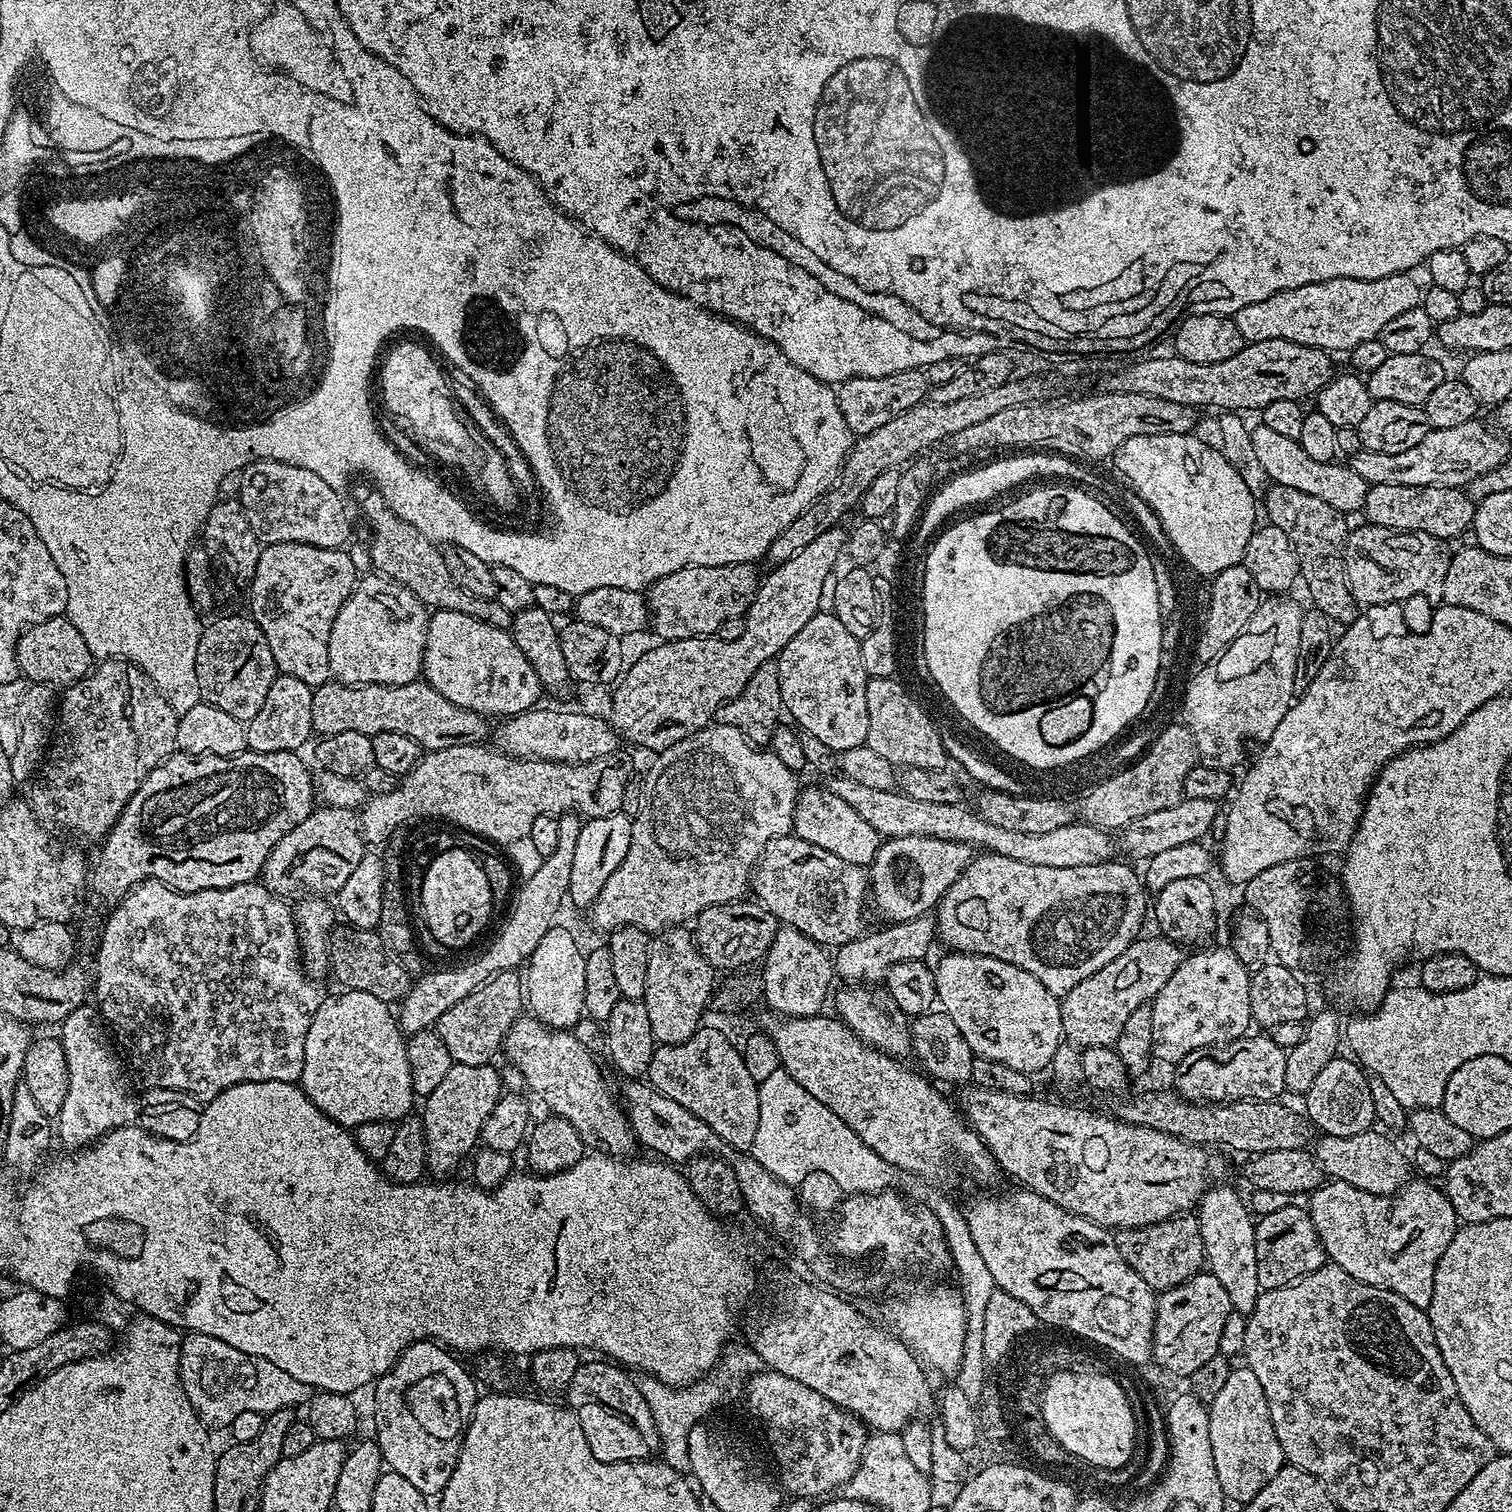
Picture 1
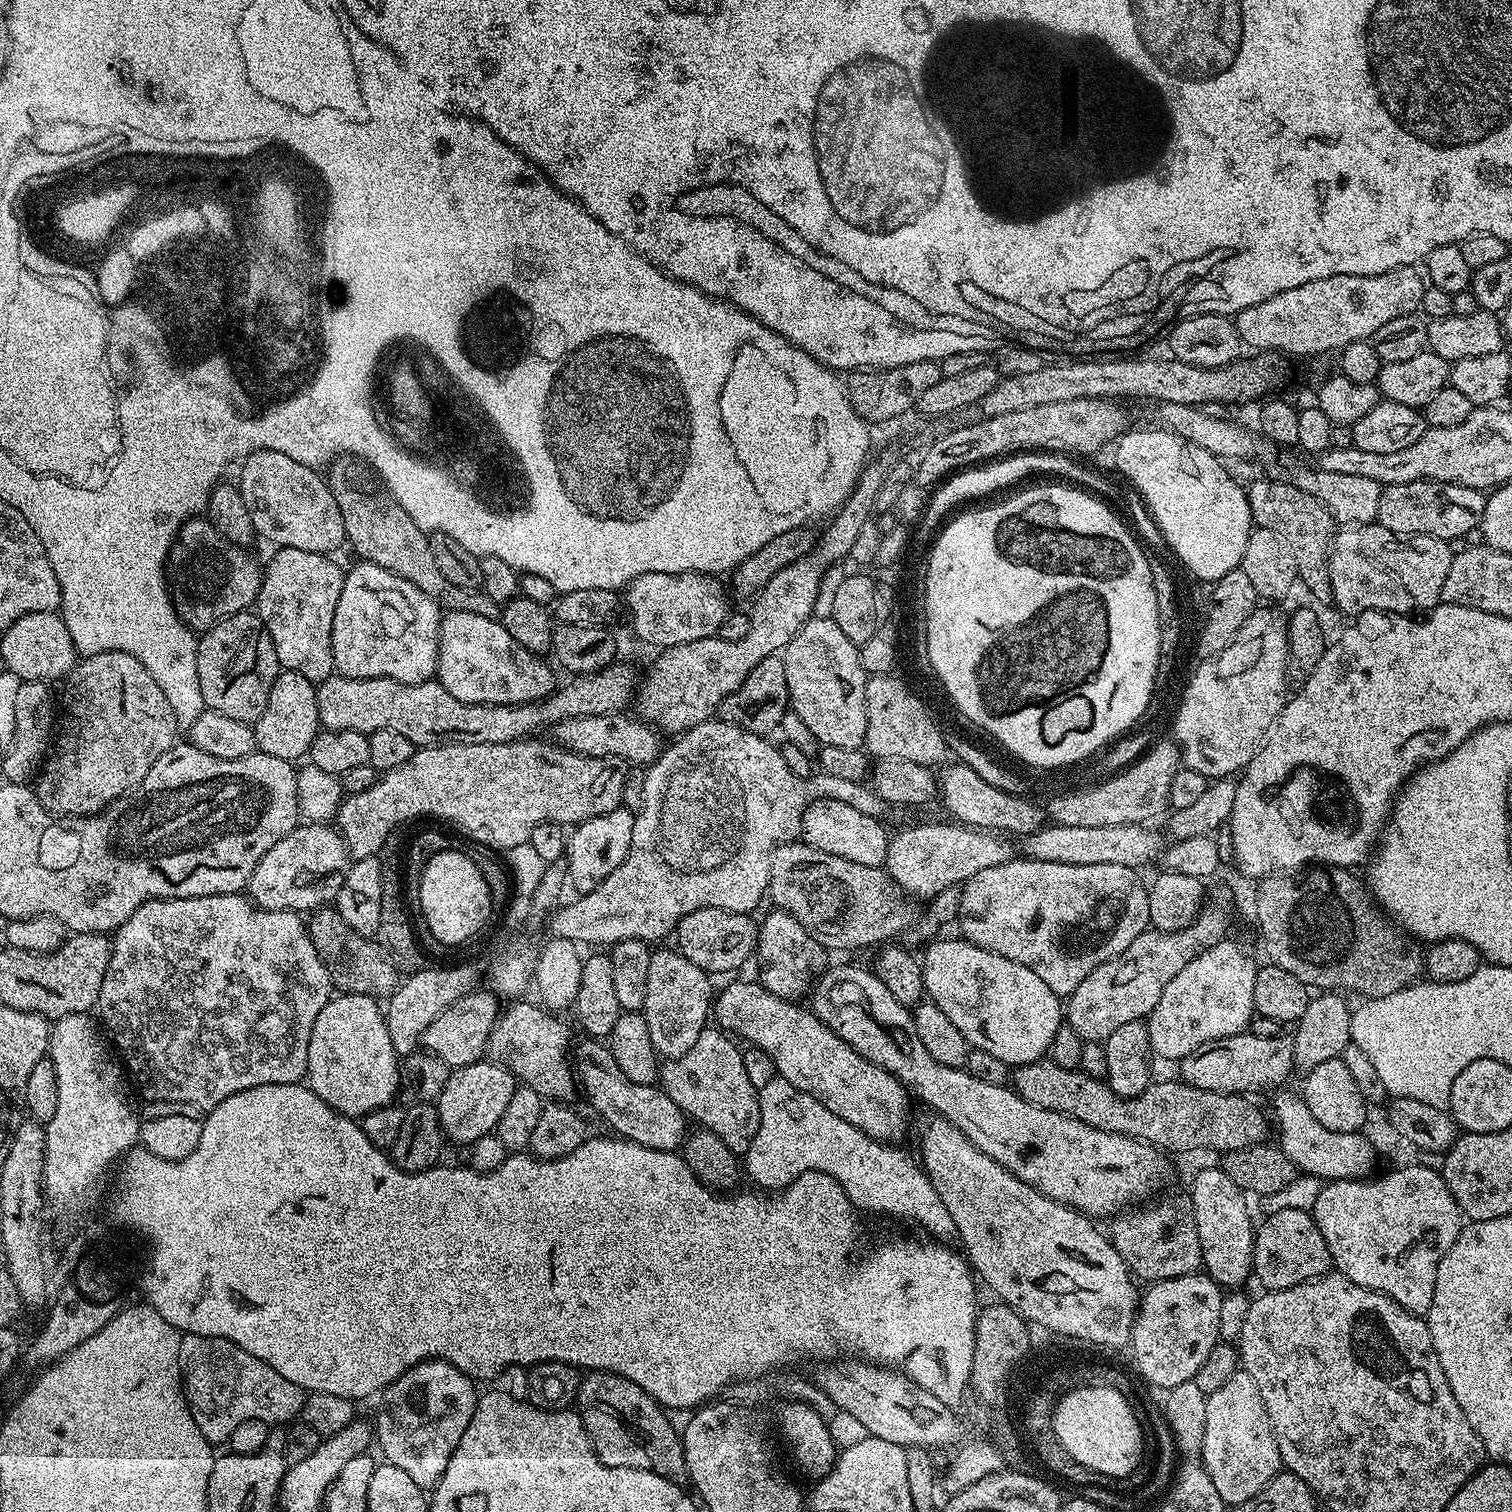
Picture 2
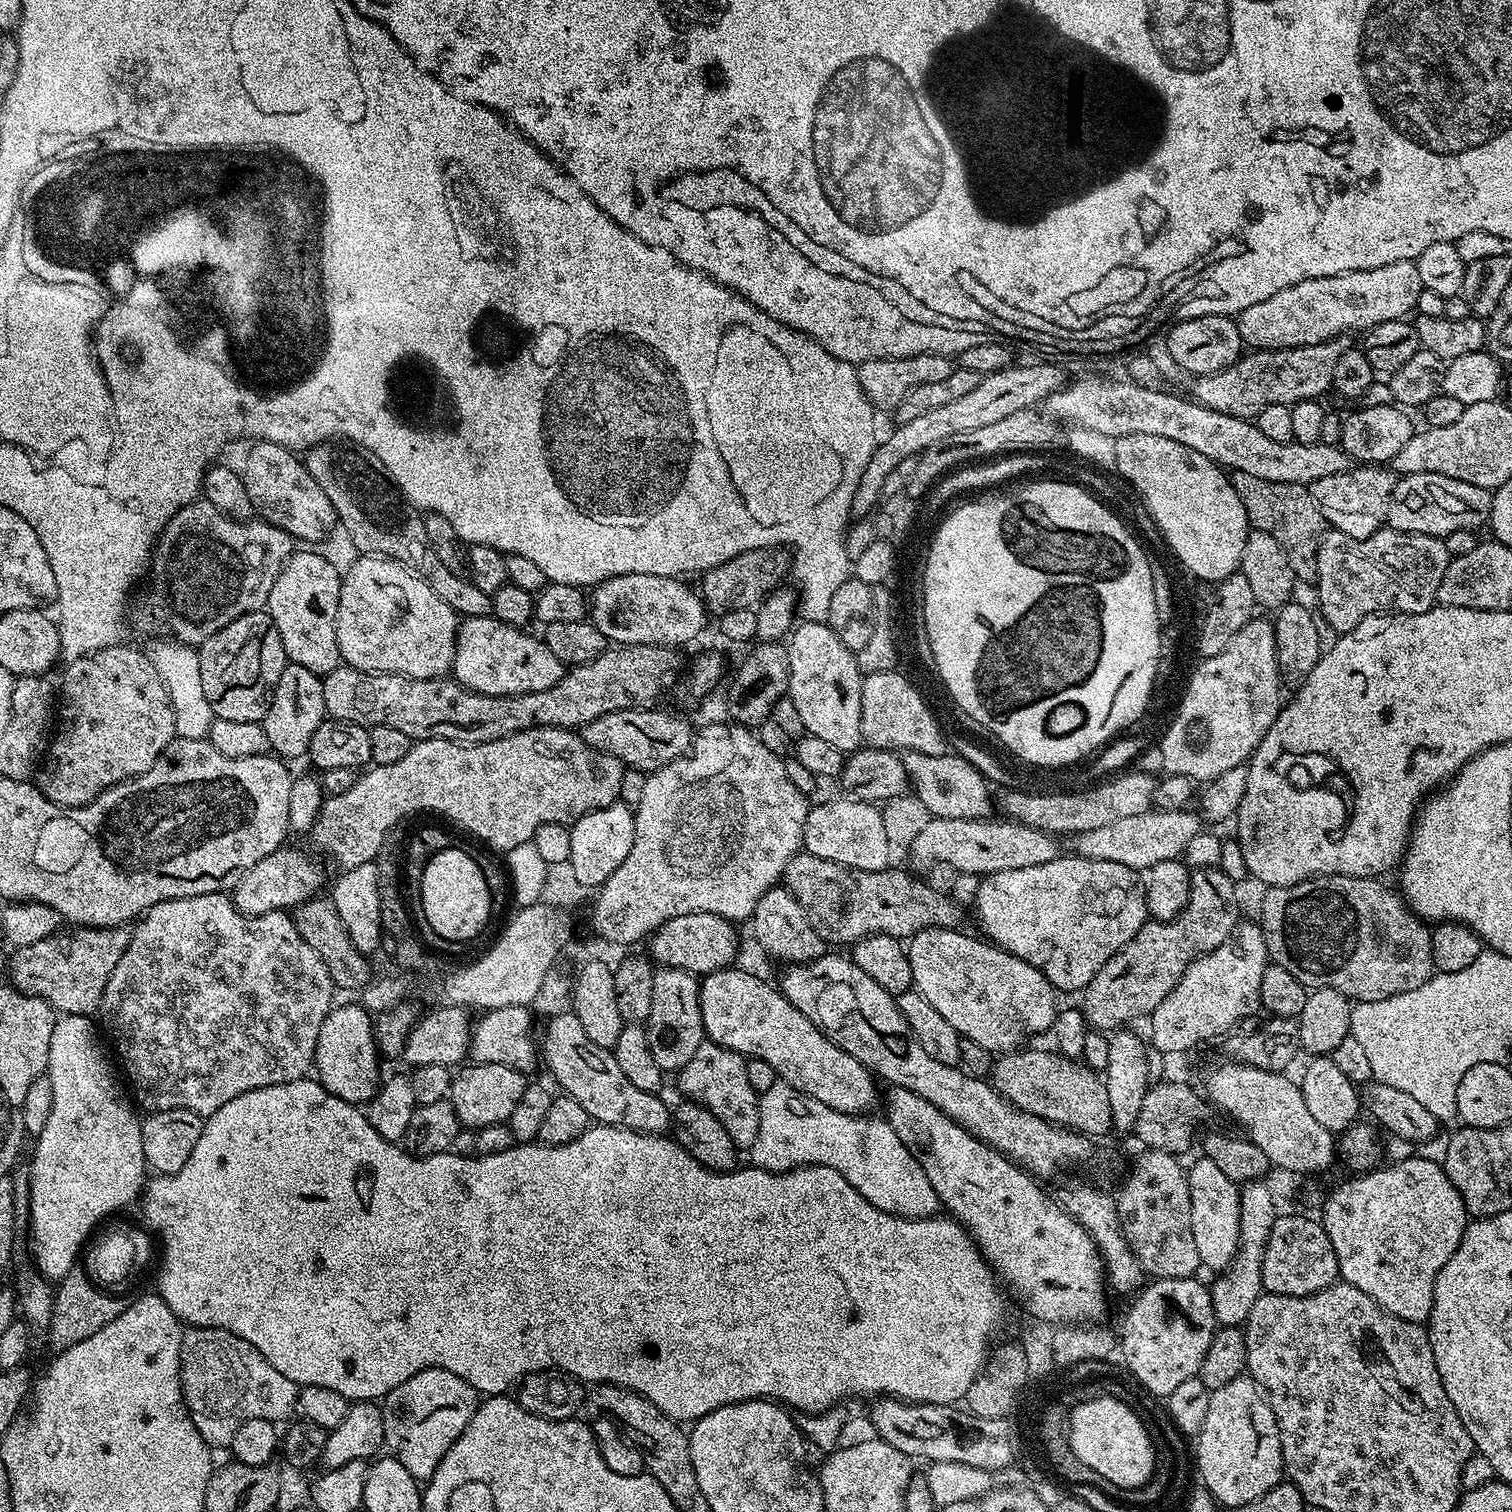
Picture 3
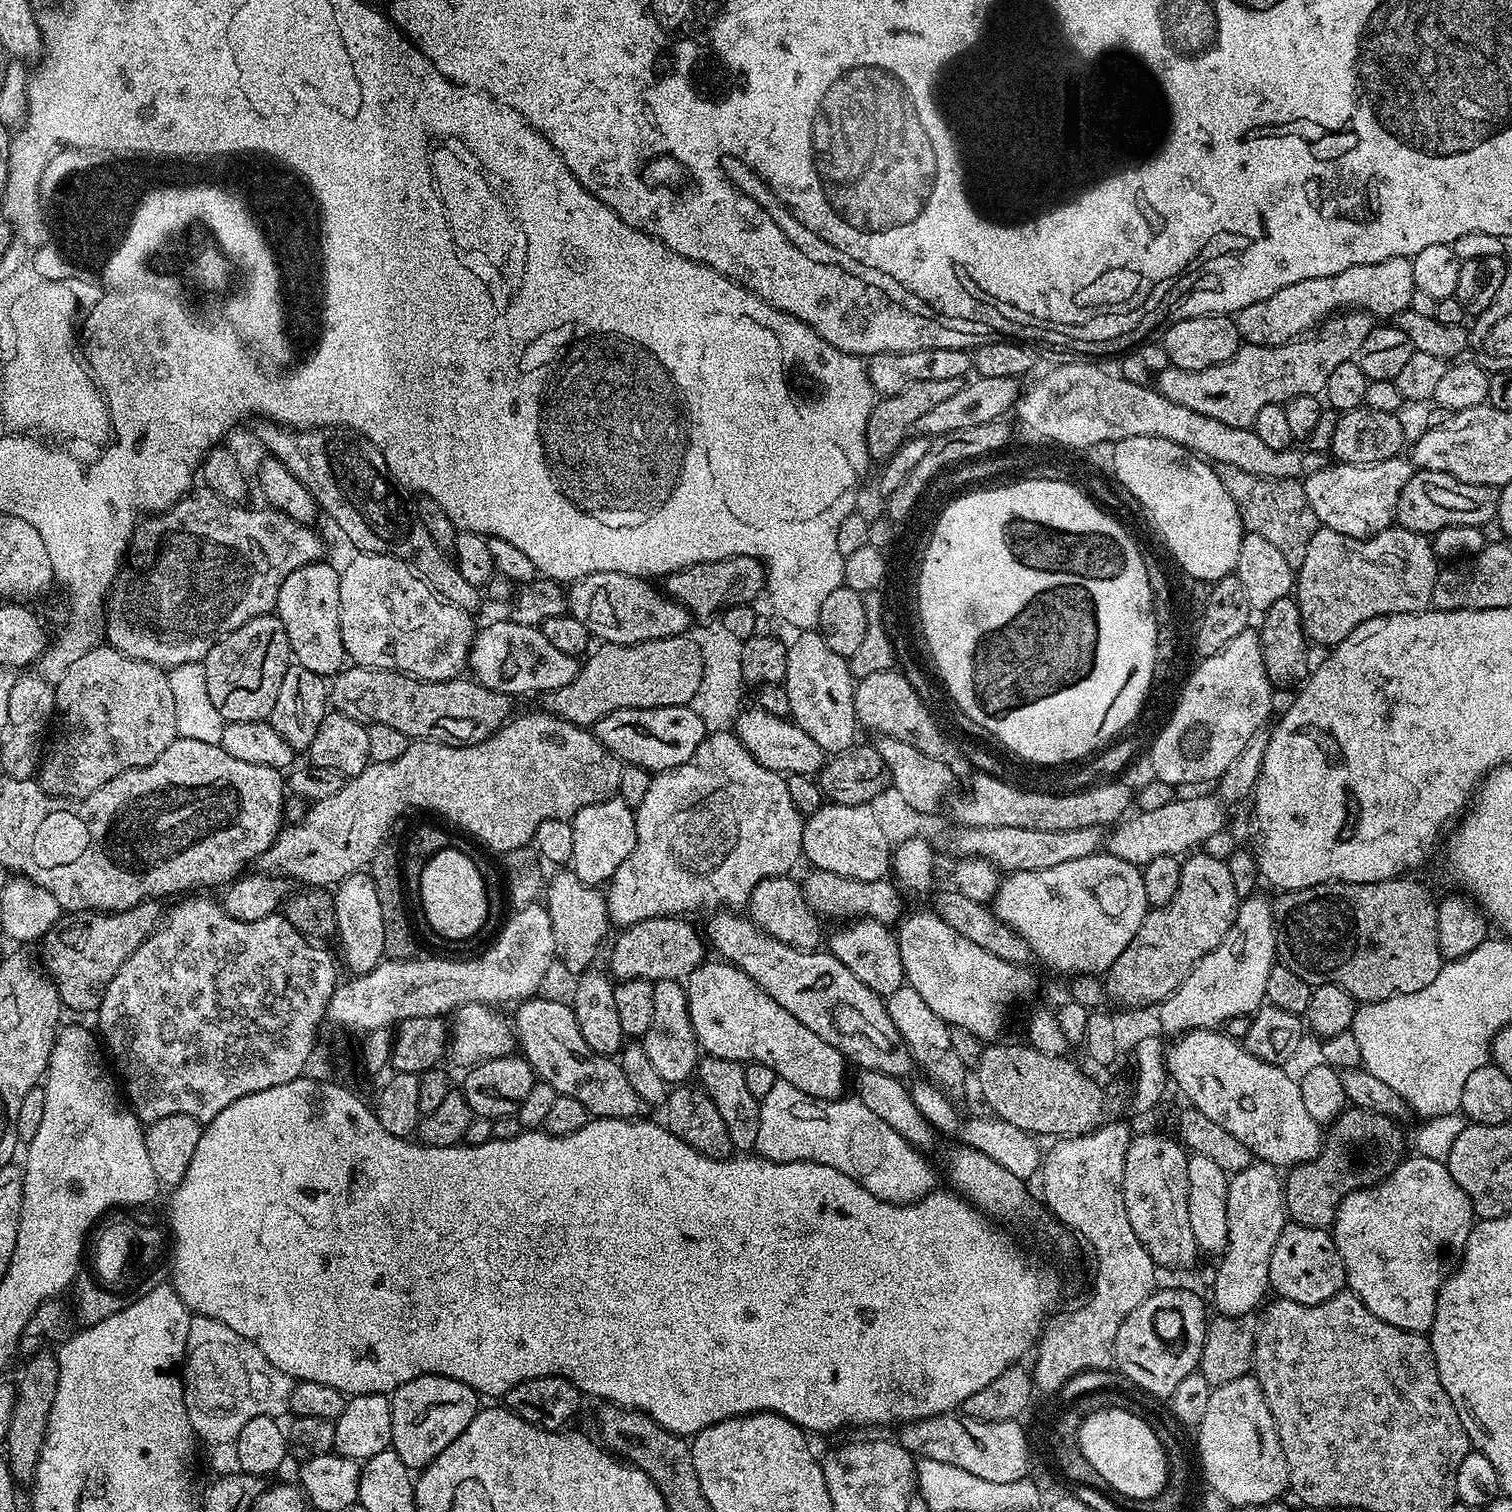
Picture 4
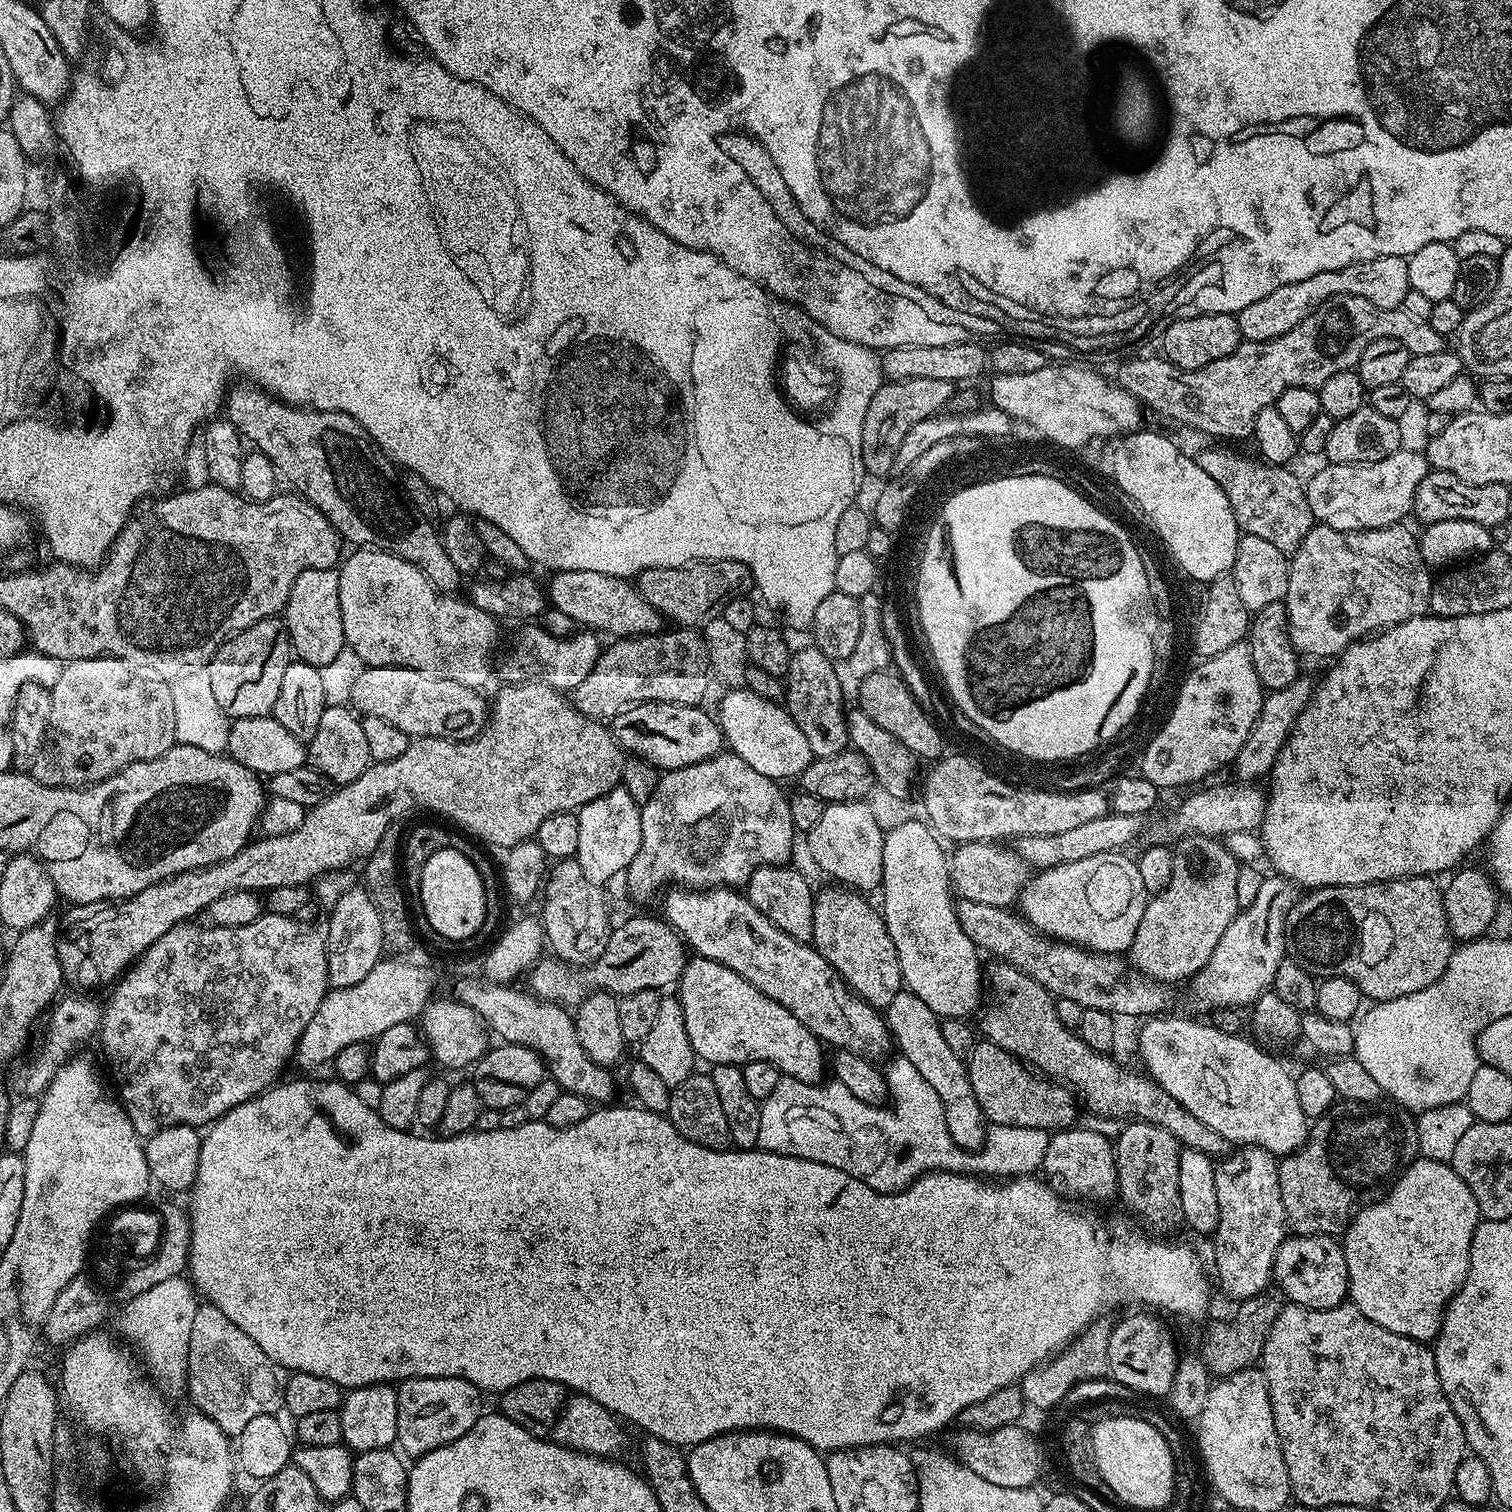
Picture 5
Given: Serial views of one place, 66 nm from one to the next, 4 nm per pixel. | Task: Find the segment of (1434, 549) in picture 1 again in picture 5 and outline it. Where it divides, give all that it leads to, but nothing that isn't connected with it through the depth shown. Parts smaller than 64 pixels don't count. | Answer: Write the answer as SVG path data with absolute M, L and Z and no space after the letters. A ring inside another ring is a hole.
M1313 523L1288 561L1288 589L1282 603L1288 615L1290 642L1297 653L1308 656L1339 657L1340 653L1369 634L1406 622L1428 612L1433 573L1420 553L1417 533L1403 523L1365 532L1343 532L1328 525Z

